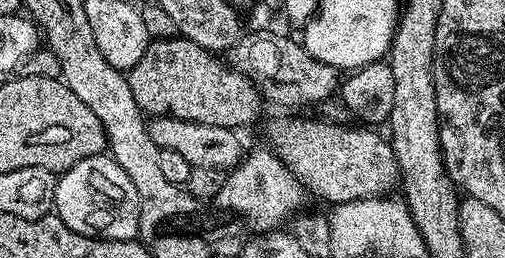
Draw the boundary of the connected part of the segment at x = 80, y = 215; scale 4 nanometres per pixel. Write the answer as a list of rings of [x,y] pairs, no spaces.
[[[108,153],[96,154],[87,160],[79,160],[71,169],[58,177],[53,201],[57,217],[71,228],[88,238],[106,238],[132,242],[138,237],[139,192],[131,184],[131,176],[119,168]]]

